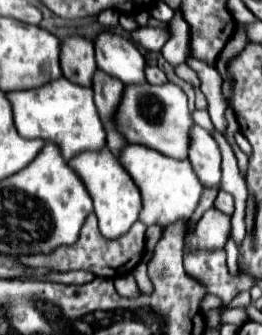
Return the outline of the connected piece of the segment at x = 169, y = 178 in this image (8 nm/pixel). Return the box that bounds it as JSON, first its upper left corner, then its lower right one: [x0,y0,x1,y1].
[121,144,203,228]

